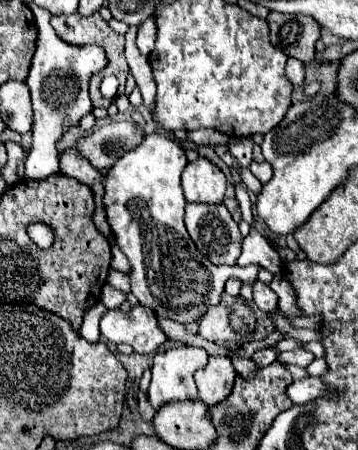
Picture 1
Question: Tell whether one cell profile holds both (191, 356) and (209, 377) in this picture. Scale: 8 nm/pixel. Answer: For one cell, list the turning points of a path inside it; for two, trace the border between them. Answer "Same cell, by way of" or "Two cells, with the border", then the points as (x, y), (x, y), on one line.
Two cells, with the border (198, 398), (198, 389), (195, 383), (195, 373), (200, 368), (205, 368), (208, 365), (208, 360), (210, 356)

